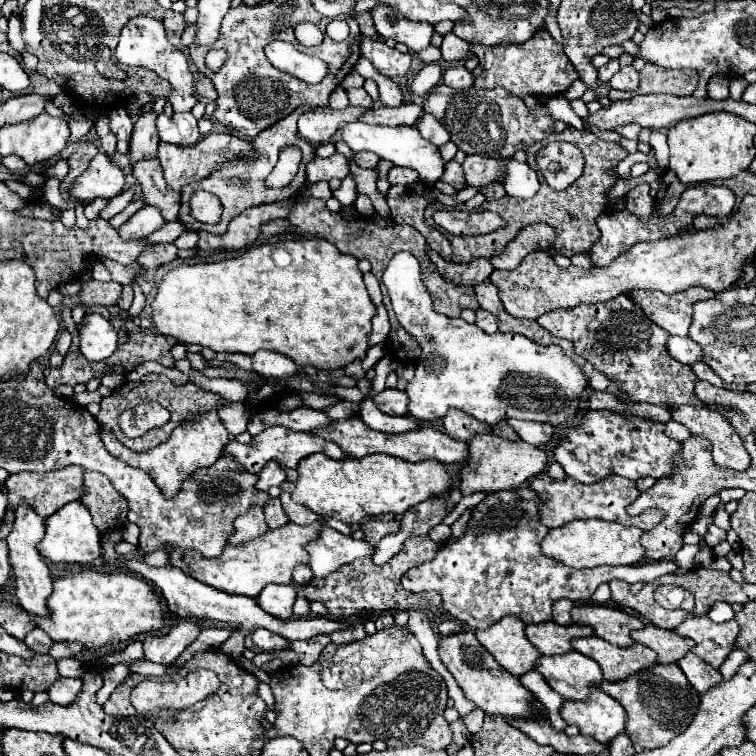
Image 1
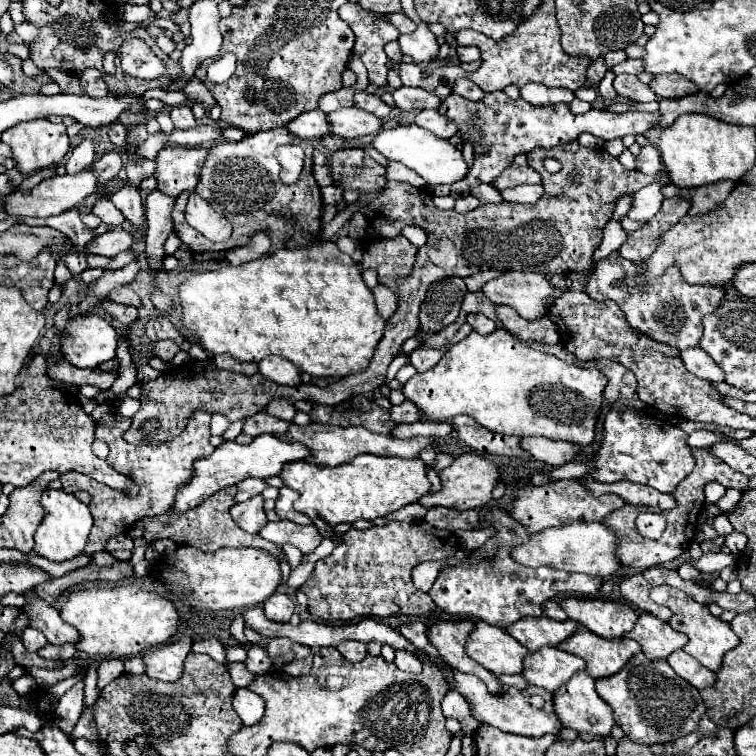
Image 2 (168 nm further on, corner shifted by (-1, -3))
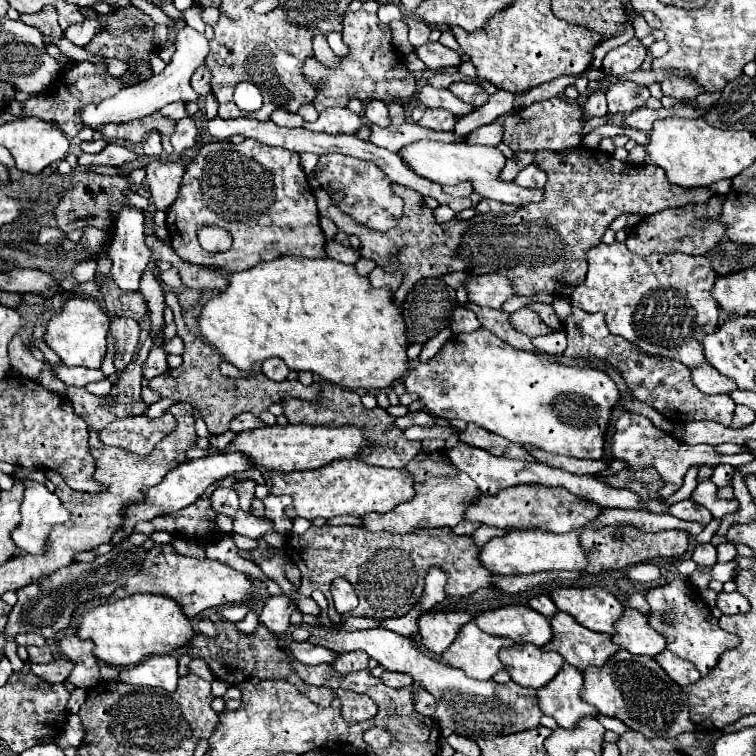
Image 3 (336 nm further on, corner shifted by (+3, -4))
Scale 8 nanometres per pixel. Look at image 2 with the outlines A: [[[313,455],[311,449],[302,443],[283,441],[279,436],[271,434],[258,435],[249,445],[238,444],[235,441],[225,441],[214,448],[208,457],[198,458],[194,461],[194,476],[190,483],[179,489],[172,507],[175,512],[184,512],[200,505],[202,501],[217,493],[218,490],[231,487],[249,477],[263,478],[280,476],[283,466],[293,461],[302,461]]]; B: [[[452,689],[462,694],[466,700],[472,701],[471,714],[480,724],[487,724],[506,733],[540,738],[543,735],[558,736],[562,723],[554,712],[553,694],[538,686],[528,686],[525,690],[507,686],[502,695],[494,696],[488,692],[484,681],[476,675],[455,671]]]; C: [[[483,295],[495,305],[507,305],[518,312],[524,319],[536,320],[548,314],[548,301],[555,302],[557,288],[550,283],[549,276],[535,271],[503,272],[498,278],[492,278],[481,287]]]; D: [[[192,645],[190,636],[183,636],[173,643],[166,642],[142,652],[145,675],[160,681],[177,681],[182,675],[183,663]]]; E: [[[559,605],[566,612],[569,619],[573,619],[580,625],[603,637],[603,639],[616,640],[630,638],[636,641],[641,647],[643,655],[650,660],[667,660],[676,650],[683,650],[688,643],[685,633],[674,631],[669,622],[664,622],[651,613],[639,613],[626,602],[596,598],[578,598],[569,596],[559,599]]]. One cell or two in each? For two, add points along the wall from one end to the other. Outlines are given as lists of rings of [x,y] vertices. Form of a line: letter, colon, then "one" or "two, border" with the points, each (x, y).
A: one
B: one
C: one
D: one
E: two, border (640, 613), (633, 625), (625, 637)

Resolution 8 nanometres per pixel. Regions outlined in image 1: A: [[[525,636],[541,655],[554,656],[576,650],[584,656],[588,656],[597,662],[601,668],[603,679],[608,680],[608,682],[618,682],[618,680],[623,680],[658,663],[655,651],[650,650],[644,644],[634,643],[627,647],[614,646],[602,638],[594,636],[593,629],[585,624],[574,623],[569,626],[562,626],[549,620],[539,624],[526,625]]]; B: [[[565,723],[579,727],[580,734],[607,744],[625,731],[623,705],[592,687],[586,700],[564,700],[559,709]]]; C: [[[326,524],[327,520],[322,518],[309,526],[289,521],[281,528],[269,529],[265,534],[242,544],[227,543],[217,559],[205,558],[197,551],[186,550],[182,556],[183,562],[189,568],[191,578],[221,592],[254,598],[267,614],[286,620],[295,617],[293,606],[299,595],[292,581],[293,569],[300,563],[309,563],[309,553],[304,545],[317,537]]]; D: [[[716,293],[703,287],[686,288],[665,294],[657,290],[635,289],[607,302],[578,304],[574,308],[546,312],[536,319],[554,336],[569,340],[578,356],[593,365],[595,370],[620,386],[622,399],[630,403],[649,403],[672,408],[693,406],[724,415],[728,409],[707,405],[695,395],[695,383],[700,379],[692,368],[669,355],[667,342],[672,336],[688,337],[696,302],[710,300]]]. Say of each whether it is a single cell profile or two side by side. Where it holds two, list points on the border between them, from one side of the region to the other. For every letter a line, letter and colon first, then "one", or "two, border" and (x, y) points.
A: two, border (593, 636), (576, 637), (571, 642), (573, 649)
B: one
C: two, border (292, 584), (269, 583), (255, 598)
D: two, border (628, 292), (629, 298), (648, 317), (670, 334)

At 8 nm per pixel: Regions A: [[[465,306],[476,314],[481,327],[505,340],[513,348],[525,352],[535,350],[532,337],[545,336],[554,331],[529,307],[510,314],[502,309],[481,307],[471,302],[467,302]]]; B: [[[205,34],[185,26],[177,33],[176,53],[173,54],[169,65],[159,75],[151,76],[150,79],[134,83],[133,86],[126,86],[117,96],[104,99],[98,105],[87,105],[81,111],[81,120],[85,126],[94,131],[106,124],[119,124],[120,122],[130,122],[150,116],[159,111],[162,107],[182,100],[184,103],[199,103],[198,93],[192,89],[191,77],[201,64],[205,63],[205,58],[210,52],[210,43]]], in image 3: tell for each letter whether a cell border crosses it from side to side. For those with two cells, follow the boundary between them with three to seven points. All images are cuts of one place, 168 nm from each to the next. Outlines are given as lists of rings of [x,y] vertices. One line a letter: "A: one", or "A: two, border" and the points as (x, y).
A: two, border (510, 314), (510, 322), (531, 338)
B: one

